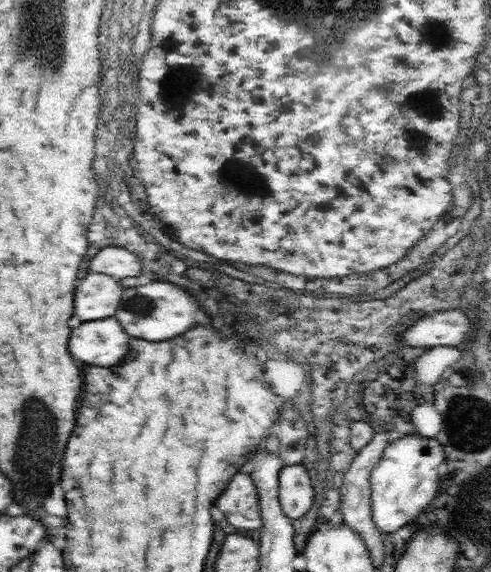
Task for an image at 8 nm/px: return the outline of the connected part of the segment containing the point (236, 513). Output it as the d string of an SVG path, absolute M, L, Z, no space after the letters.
M250 473L235 474L223 495L217 499L217 507L235 527L256 529L262 526L258 491Z

